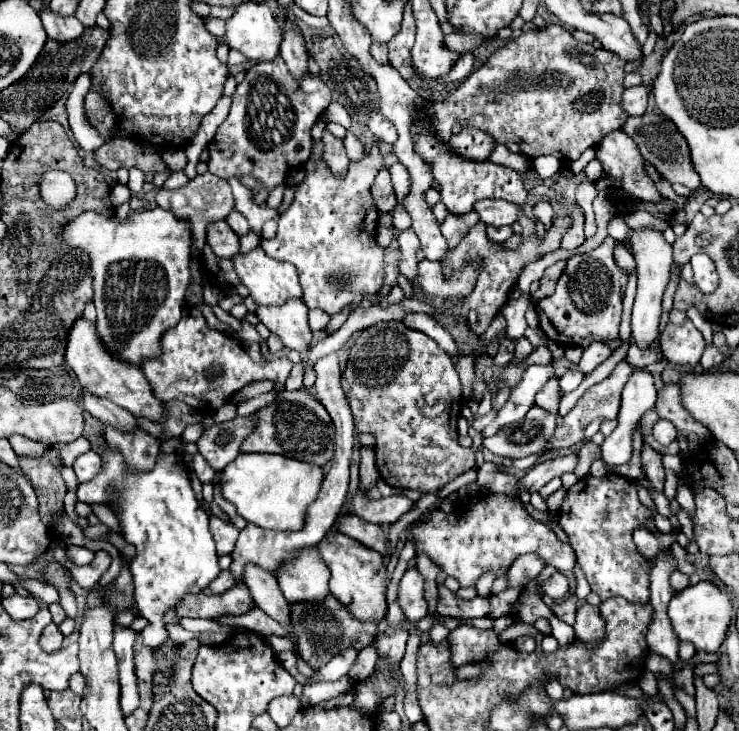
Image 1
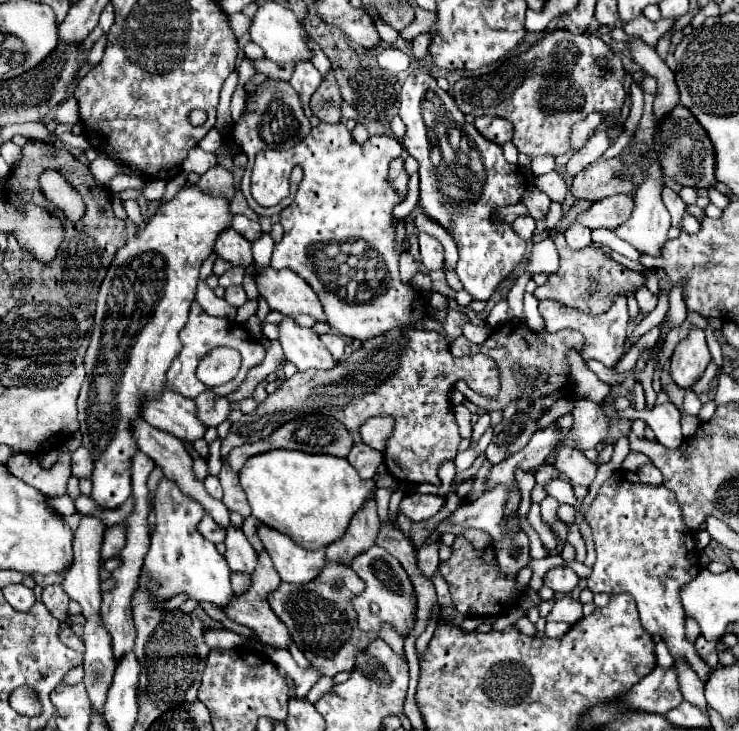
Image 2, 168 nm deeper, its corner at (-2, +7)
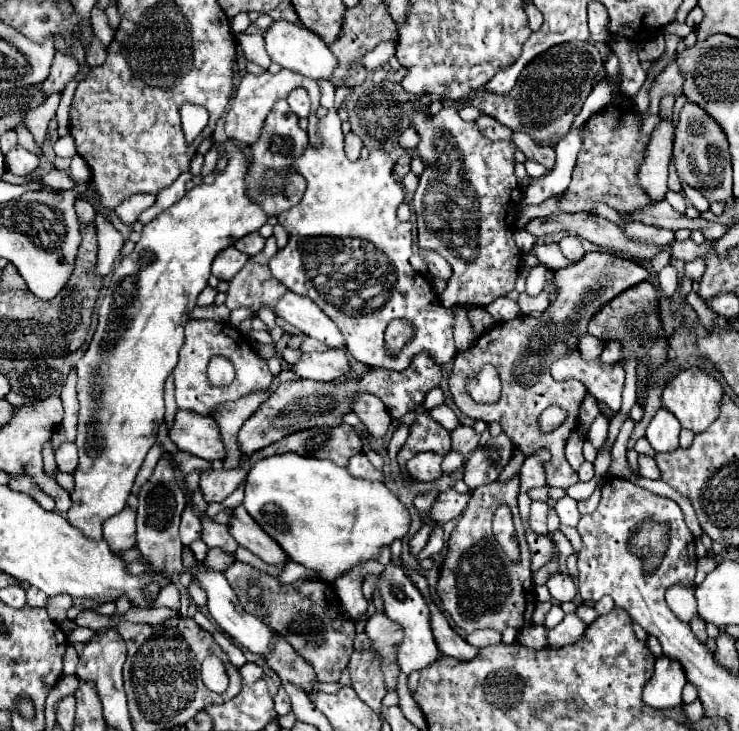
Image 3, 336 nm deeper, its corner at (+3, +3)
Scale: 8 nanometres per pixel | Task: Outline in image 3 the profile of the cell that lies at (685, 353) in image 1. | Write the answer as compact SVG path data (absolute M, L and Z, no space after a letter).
M687 369L683 373L679 373L663 391L661 395L661 403L663 409L667 409L669 413L673 413L683 429L689 429L693 433L703 433L719 415L719 403L723 397L723 389L719 385L719 381L715 381L709 373L701 371L701 369Z

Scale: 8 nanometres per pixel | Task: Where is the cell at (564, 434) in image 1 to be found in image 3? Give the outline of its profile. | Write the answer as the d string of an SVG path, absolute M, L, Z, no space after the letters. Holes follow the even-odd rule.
M519 475L511 477L507 483L493 481L489 485L481 485L475 489L469 507L461 515L457 527L449 539L447 559L441 567L441 575L437 579L437 595L451 615L455 625L465 633L473 633L477 629L495 629L503 633L507 627L523 629L533 625L533 611L535 611L535 585L531 583L531 553L525 539L525 529L519 519L517 509L517 495L519 495ZM499 505L507 505L513 515L517 541L519 541L519 561L511 561L503 549L499 547L491 523L495 509Z

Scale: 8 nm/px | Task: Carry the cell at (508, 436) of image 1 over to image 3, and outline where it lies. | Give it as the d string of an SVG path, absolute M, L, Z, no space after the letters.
M501 433L495 439L489 439L487 445L477 447L471 455L467 455L463 481L471 489L493 483L497 475L503 471L503 467L509 463L511 453L513 453L513 443L505 433Z

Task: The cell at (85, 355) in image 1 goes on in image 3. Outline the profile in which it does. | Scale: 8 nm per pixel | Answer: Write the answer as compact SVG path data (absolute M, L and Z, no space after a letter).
M179 409L169 437L179 449L191 451L201 459L223 461L227 457L221 431L215 419L209 415L197 415L197 413Z

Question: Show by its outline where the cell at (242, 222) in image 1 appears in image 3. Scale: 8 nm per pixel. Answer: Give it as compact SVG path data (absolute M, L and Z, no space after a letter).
M249 233L235 243L235 249L239 249L245 255L251 255L251 257L257 255L259 251L263 251L263 247L265 247L265 239L259 233Z

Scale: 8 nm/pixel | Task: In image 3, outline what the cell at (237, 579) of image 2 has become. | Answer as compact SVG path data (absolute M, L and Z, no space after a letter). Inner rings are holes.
M235 561L225 573L231 587L237 591L237 597L243 605L243 609L259 619L263 623L271 625L279 635L285 637L285 641L311 665L315 667L317 679L323 683L333 683L341 679L341 671L347 667L349 657L353 653L353 639L355 639L355 623L343 621L339 615L339 601L335 595L335 589L325 581L295 581L289 585L279 583L279 579L269 577L267 573L253 569L245 563ZM259 577L263 581L263 605L255 605L247 597L247 581Z

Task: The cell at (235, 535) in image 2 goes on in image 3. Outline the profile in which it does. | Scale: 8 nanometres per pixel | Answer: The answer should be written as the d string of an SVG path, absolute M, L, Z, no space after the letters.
M209 549L203 563L207 563L207 567L211 567L213 571L225 571L231 563L235 563L235 559L221 549Z

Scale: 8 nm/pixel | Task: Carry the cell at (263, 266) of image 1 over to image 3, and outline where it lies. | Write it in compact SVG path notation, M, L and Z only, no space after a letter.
M287 291L277 303L275 315L295 327L295 331L305 333L331 349L345 347L339 327L335 327L335 323L331 323L331 319L327 319L327 315L323 315L323 311L319 311L319 307L303 295L293 295L293 291Z

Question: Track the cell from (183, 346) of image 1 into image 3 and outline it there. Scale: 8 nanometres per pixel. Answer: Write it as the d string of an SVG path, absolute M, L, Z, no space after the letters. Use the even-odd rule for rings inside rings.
M211 319L189 321L185 325L185 343L181 347L181 361L177 363L173 373L175 373L175 397L177 397L179 409L195 411L199 415L211 415L213 407L219 407L219 403L235 401L255 389L267 389L273 381L267 361L261 359L251 349L251 343L247 345L241 331L229 323L217 323ZM215 355L229 359L235 367L235 379L228 386L213 387L207 379L207 365L209 365L209 359Z

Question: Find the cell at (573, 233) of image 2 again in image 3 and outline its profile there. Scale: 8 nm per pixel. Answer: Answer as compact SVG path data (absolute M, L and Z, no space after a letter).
M567 235L559 241L559 247L563 251L563 255L569 259L569 261L579 261L583 255L585 255L585 249L583 249L583 243L579 237L575 235Z

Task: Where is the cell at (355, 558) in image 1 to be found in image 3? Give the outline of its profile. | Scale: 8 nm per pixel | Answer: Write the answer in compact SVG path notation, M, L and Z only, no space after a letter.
M391 563L385 567L383 575L379 577L377 589L381 589L381 599L383 599L383 605L385 605L385 613L393 621L401 623L403 631L405 631L405 639L399 645L399 653L397 653L401 671L405 675L411 675L413 671L421 671L421 669L433 665L441 657L441 651L435 643L435 637L433 637L433 631L431 631L431 613L429 613L427 601L423 601L421 591L415 587L415 583L411 583L411 579L405 575L405 571L401 567L395 567Z

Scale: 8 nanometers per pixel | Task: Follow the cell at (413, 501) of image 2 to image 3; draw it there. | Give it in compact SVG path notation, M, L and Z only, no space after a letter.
M453 487L443 491L439 495L439 501L433 505L431 509L431 517L443 525L455 517L459 517L465 509L467 509L467 503L471 499L471 493L457 493Z

